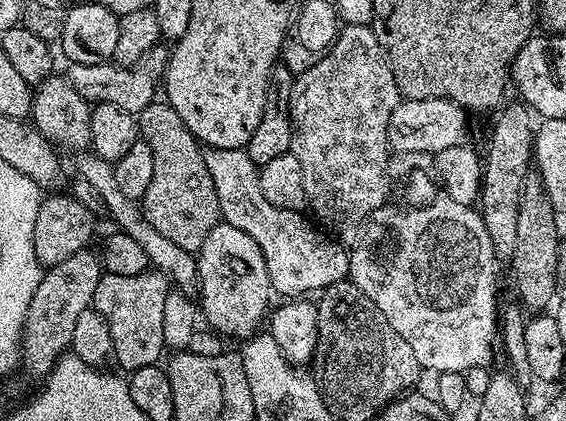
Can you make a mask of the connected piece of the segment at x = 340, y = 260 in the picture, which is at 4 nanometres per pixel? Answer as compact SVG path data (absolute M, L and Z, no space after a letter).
M203 147L202 155L216 188L219 217L256 241L264 256L273 293L280 293L284 298L303 297L309 295L308 292L317 293L349 277L349 251L324 236L324 232L304 216L305 213L276 208L269 203L260 190L259 167L245 149Z

